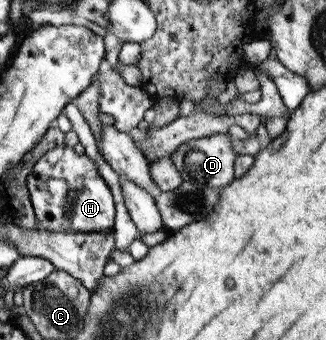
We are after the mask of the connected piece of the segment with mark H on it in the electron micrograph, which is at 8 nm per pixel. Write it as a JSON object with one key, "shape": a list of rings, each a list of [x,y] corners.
{"shape":[[[59,146],[45,152],[35,162],[31,174],[27,174],[27,189],[31,195],[31,203],[35,210],[38,226],[35,230],[46,232],[104,232],[113,228],[116,218],[116,207],[111,189],[99,174],[99,166],[86,154],[74,152],[73,147]]]}

